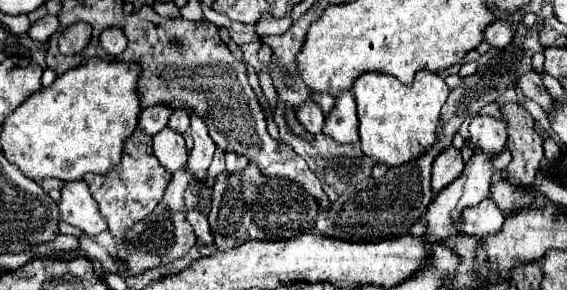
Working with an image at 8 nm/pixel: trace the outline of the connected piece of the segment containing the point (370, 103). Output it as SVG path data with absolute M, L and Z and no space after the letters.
M368 71L356 79L352 93L358 105L360 143L364 155L372 157L378 163L400 165L412 157L422 155L436 143L440 107L446 103L450 89L440 75L428 71L416 73L412 85L402 85L390 75Z

